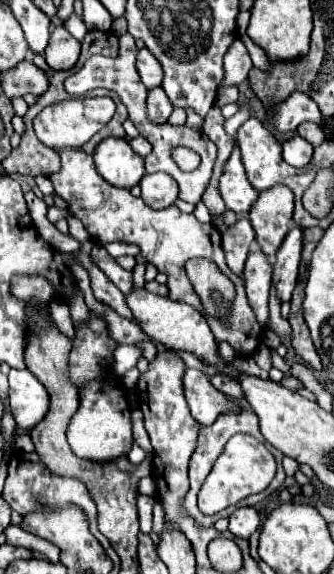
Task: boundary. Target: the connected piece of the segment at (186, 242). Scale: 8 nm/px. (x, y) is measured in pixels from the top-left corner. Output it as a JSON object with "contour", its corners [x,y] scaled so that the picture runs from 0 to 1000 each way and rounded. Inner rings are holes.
{"contour":[[[326,167],[249,171],[249,174],[207,171],[195,178],[171,178],[171,181],[129,188],[129,195],[99,209],[99,223],[105,223],[111,240],[129,251],[141,251],[147,258],[177,265],[183,296],[171,303],[147,307],[159,324],[165,324],[165,334],[201,352],[207,369],[254,390],[272,415],[296,429],[314,429],[314,425],[344,422],[344,418],[416,425],[422,446],[446,460],[458,460],[476,474],[500,477],[506,519],[590,537],[614,551],[650,599],[686,596],[710,617],[728,613],[728,599],[746,589],[763,599],[775,599],[775,589],[751,585],[751,575],[757,575],[757,564],[769,564],[769,554],[757,551],[757,540],[740,530],[734,495],[728,495],[722,481],[698,477],[686,470],[686,463],[674,460],[674,443],[662,432],[662,404],[650,404],[650,397],[638,397],[638,390],[602,390],[578,373],[536,369],[524,359],[506,359],[494,366],[458,366],[422,345],[404,345],[386,331],[332,324],[326,317],[314,317],[290,303],[278,275],[243,261],[249,251],[338,206],[338,199],[344,199],[344,178]],[[578,446],[614,446],[620,453],[638,453],[704,491],[710,516],[698,526],[698,547],[692,547],[686,571],[668,571],[668,564],[650,554],[620,551],[596,516],[578,509],[578,498],[566,495],[566,484],[554,477],[554,456]]]}

